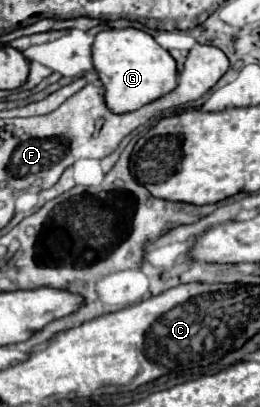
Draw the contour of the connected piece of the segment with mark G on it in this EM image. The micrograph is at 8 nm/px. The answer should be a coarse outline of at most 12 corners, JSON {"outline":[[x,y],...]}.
{"outline":[[100,31],[92,57],[114,113],[176,87],[176,61],[152,35]]}

